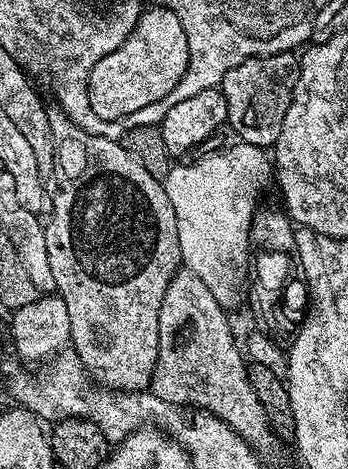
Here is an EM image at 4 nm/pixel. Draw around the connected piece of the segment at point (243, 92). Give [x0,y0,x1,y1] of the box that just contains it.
[221,52,300,147]

